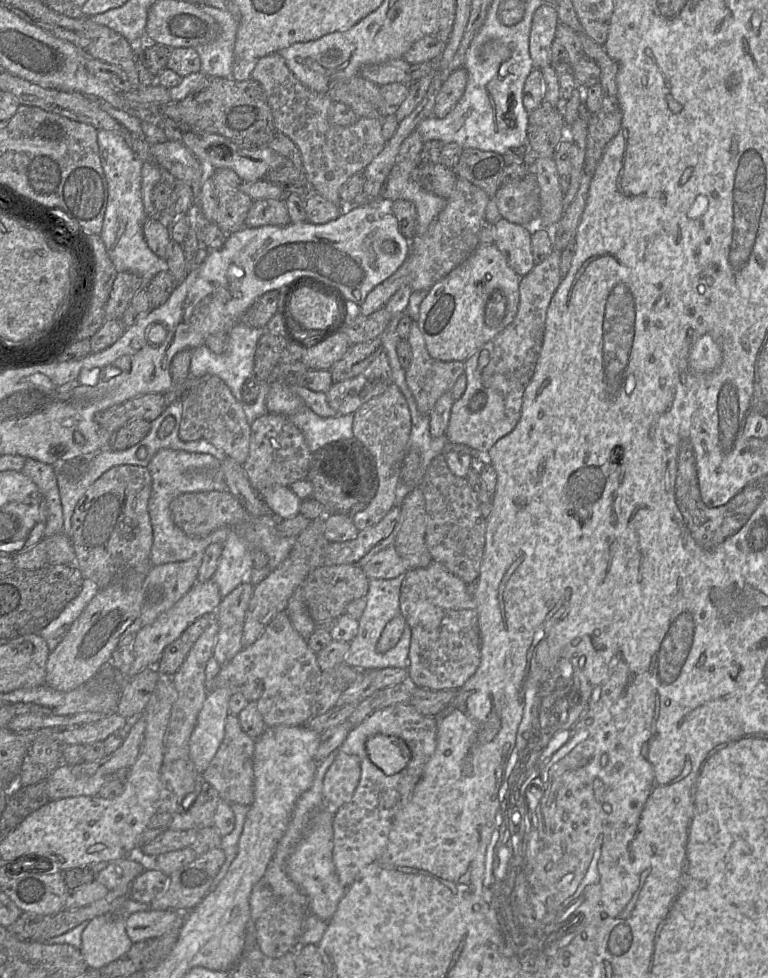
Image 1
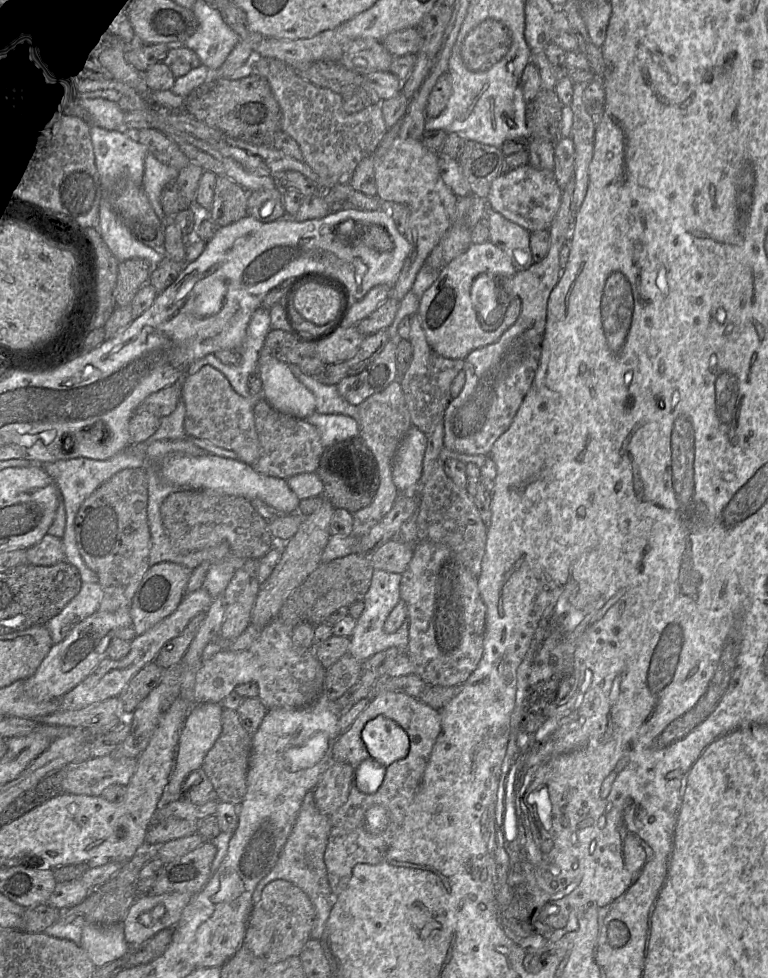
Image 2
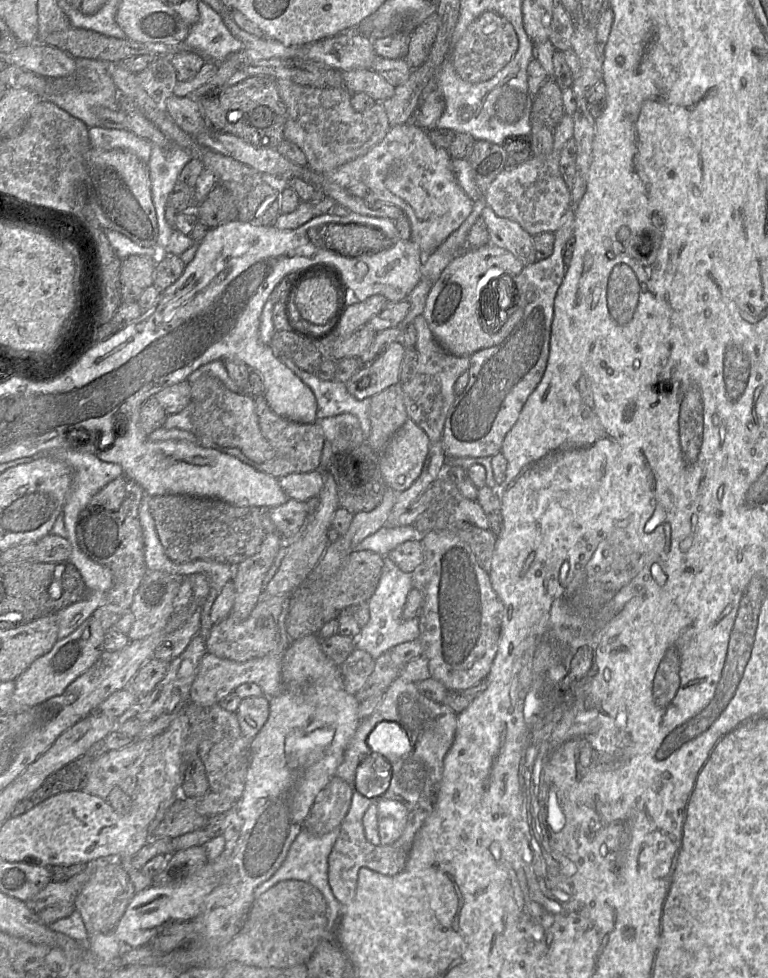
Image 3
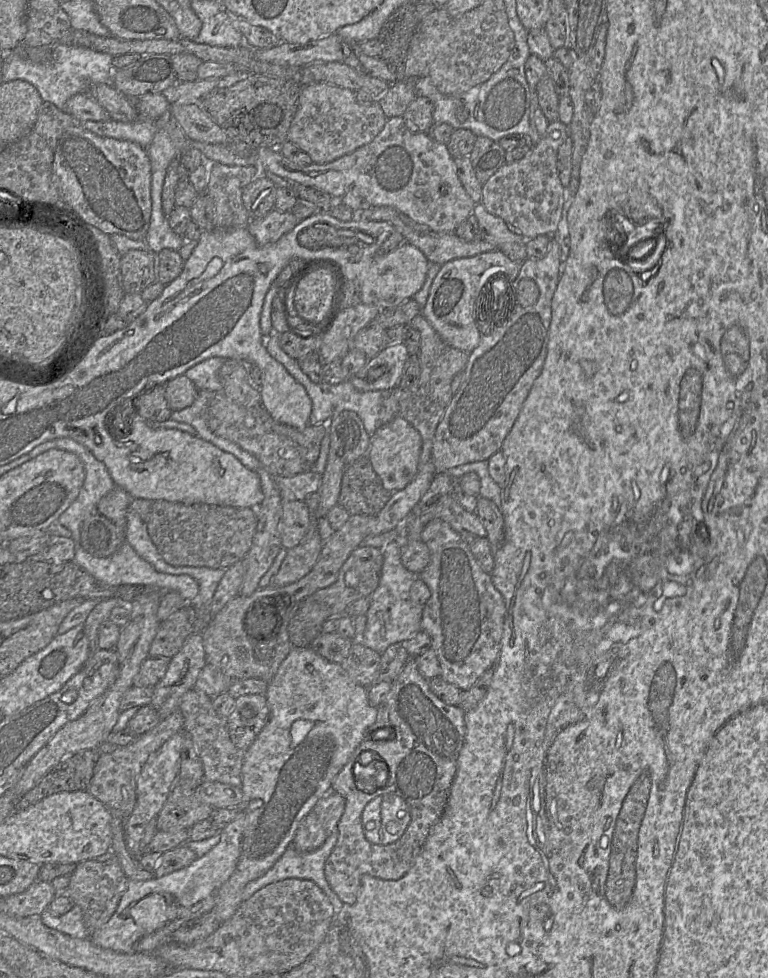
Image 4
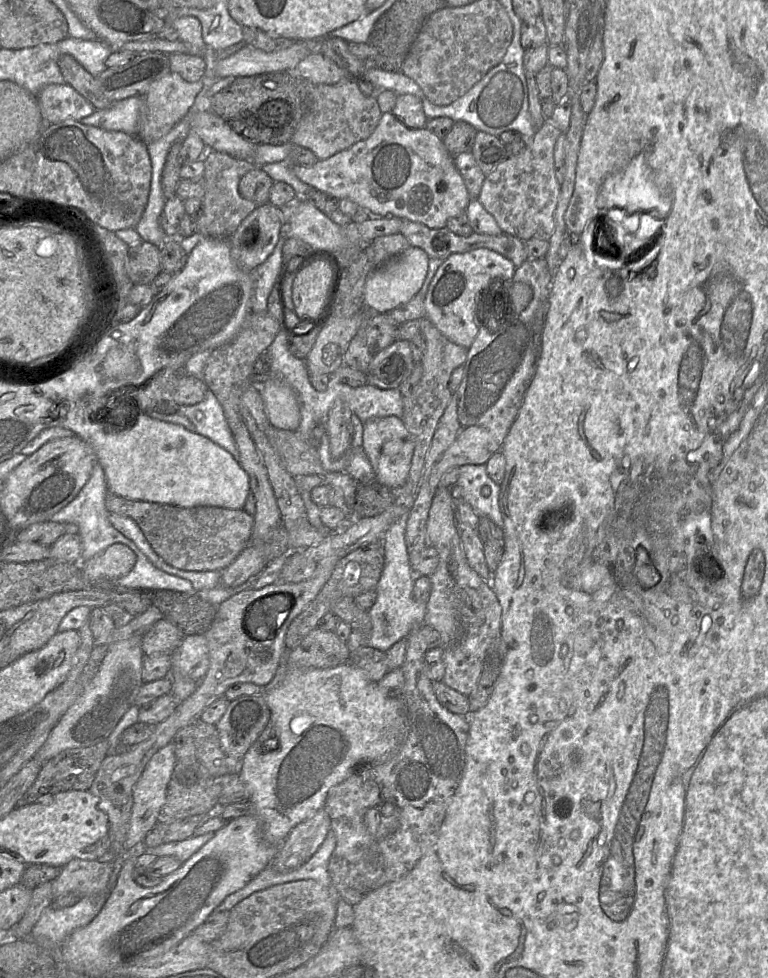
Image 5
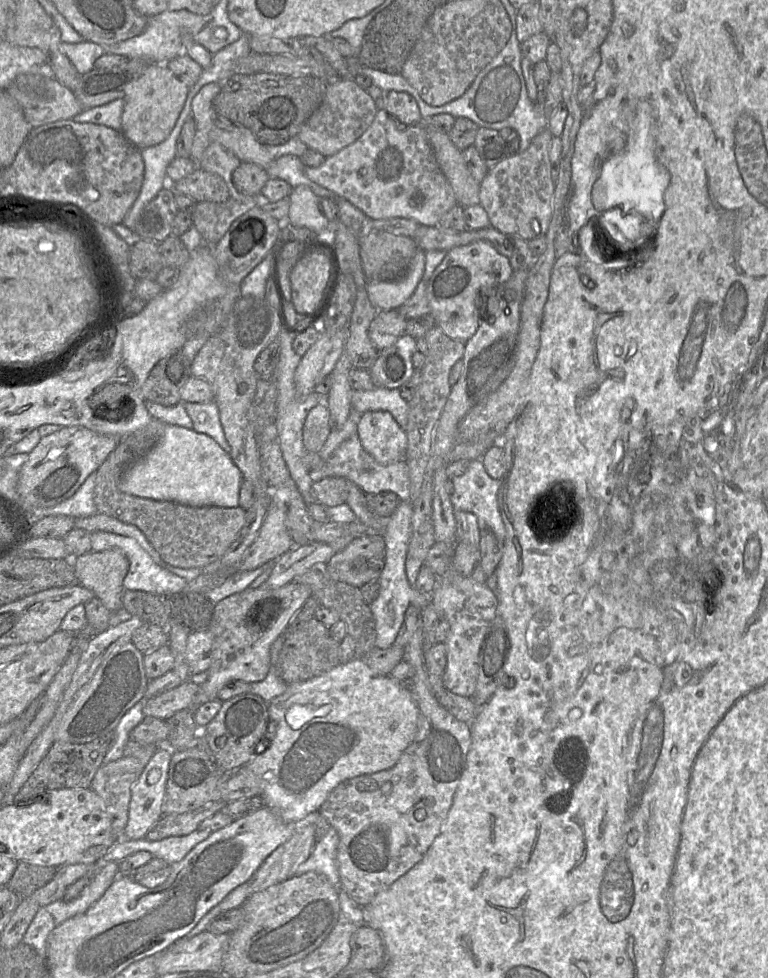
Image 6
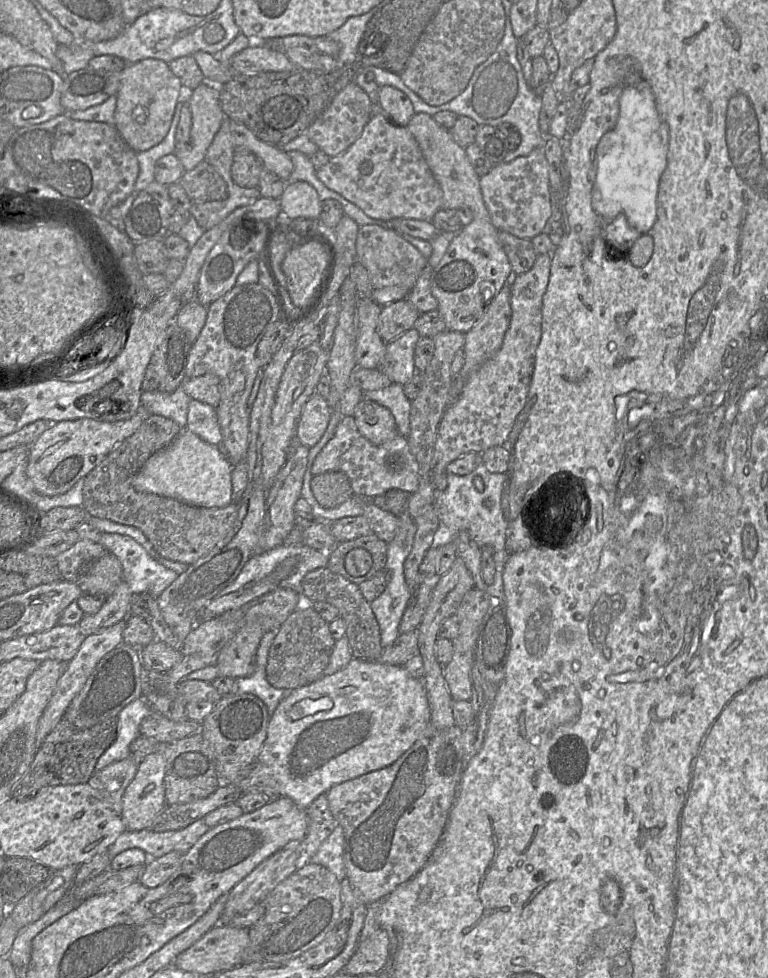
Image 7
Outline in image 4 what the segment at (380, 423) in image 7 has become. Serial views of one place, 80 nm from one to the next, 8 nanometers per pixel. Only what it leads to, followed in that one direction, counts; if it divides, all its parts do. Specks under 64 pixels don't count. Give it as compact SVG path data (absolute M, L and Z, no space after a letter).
M397 416L370 435L367 456L386 490L404 489L417 475L422 447L420 433L403 417Z

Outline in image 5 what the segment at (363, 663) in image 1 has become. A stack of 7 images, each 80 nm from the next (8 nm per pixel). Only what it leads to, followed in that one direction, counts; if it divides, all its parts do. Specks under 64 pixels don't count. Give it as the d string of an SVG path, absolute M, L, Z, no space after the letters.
M409 513L396 520L383 535L385 558L384 569L376 587L377 600L369 610L372 632L366 645L387 652L396 642L425 624L426 604L417 601L413 595L416 574L408 558L406 544L406 525Z

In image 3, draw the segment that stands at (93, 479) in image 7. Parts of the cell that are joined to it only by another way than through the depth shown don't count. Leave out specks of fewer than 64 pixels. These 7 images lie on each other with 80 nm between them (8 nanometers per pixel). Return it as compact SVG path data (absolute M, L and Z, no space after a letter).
M180 494L151 497L148 507L164 552L174 563L211 560L236 567L240 562L258 552L266 536L263 526L263 509L258 507L236 506L216 498Z

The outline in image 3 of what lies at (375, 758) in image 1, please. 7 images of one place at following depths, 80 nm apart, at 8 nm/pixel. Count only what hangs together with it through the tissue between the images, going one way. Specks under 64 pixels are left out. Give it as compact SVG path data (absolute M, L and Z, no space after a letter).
M393 721L378 723L368 735L367 744L372 752L384 756L404 756L411 750L407 732Z

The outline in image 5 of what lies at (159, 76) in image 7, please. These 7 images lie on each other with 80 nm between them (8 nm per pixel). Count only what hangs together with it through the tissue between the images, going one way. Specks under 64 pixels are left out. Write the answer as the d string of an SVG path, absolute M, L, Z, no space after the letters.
M172 71L153 82L143 95L145 104L138 115L136 136L145 143L152 143L166 135L189 112L203 86L201 79L187 82Z

